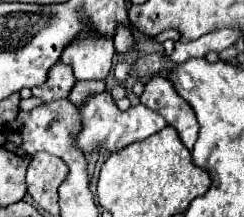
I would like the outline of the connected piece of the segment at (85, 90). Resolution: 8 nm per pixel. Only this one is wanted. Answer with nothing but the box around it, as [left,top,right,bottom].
[69,81,105,105]

